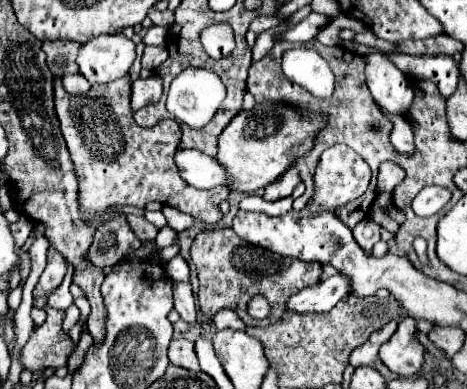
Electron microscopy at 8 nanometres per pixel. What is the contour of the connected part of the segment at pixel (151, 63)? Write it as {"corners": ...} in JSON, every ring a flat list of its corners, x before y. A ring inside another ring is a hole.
{"corners":[[165,45,146,46,144,57,142,57,142,67,156,71,156,68,168,57,168,49]]}

